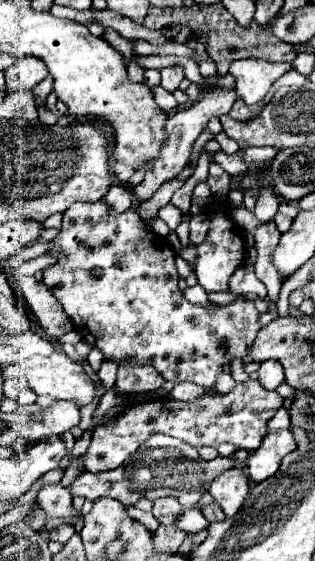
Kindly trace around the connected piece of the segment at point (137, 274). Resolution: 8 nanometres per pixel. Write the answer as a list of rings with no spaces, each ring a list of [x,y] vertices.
[[[98,201],[98,203],[74,203],[74,205],[70,205],[70,207],[64,211],[62,231],[60,231],[60,235],[58,235],[52,243],[54,243],[54,249],[50,251],[50,255],[56,257],[56,263],[42,271],[42,283],[44,283],[44,285],[52,291],[52,295],[62,303],[66,315],[68,315],[68,317],[72,319],[72,323],[74,323],[74,331],[82,335],[82,341],[88,343],[90,347],[100,349],[106,359],[116,361],[118,365],[122,365],[122,361],[124,361],[126,355],[128,355],[134,365],[140,367],[140,363],[148,363],[148,365],[152,365],[164,379],[170,379],[170,381],[174,381],[174,383],[178,383],[178,381],[192,381],[192,383],[204,387],[206,391],[214,391],[214,381],[216,381],[216,375],[222,371],[222,365],[224,365],[224,363],[232,363],[232,359],[236,359],[236,357],[244,357],[246,351],[248,351],[248,347],[252,345],[252,341],[254,341],[258,329],[260,329],[260,325],[258,325],[258,311],[256,311],[254,303],[244,301],[242,297],[238,297],[238,301],[234,301],[232,305],[216,307],[216,309],[206,309],[206,307],[200,307],[200,305],[194,305],[194,303],[186,301],[184,295],[182,295],[182,291],[178,289],[176,251],[172,249],[172,245],[170,245],[170,241],[168,241],[166,237],[156,235],[156,233],[140,219],[136,207],[130,207],[128,211],[114,215],[114,213],[112,213],[112,207],[106,205],[104,201]]]

